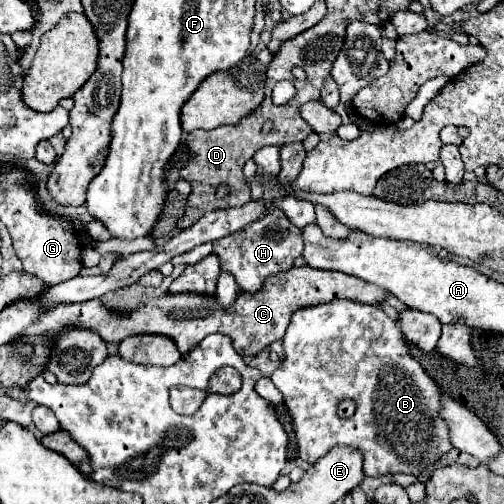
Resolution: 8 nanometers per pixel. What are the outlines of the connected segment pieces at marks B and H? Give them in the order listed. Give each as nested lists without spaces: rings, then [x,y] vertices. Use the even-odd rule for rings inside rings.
[[[333,300],[329,304],[297,310],[283,336],[283,352],[285,360],[273,372],[271,380],[283,392],[301,460],[315,464],[333,446],[351,446],[363,454],[365,476],[395,472],[419,476],[423,468],[433,466],[433,462],[453,450],[447,424],[439,418],[443,404],[439,386],[427,376],[421,364],[411,358],[397,322],[389,320],[379,306],[359,304],[353,300]],[[345,398],[351,398],[357,404],[351,418],[339,418],[335,414],[335,406]]]
[[[275,184],[271,188],[265,188],[263,200],[269,204],[267,214],[259,222],[253,222],[253,224],[245,226],[243,230],[237,230],[237,232],[213,242],[213,252],[217,254],[217,258],[221,262],[221,270],[235,276],[241,292],[255,294],[257,290],[261,290],[263,282],[269,276],[273,276],[281,270],[289,270],[293,266],[293,260],[297,256],[301,256],[301,252],[303,252],[301,230],[297,226],[293,226],[281,210],[275,210],[275,207],[271,206],[271,200],[281,196],[284,196],[284,192]]]

